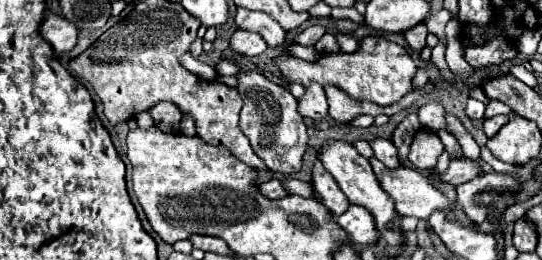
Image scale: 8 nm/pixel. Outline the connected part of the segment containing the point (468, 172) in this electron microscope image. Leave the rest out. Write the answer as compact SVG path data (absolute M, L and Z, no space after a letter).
M461 158L461 160L451 160L447 172L443 174L443 180L447 180L453 186L459 186L463 182L469 182L481 172L481 164L471 160L471 158Z

